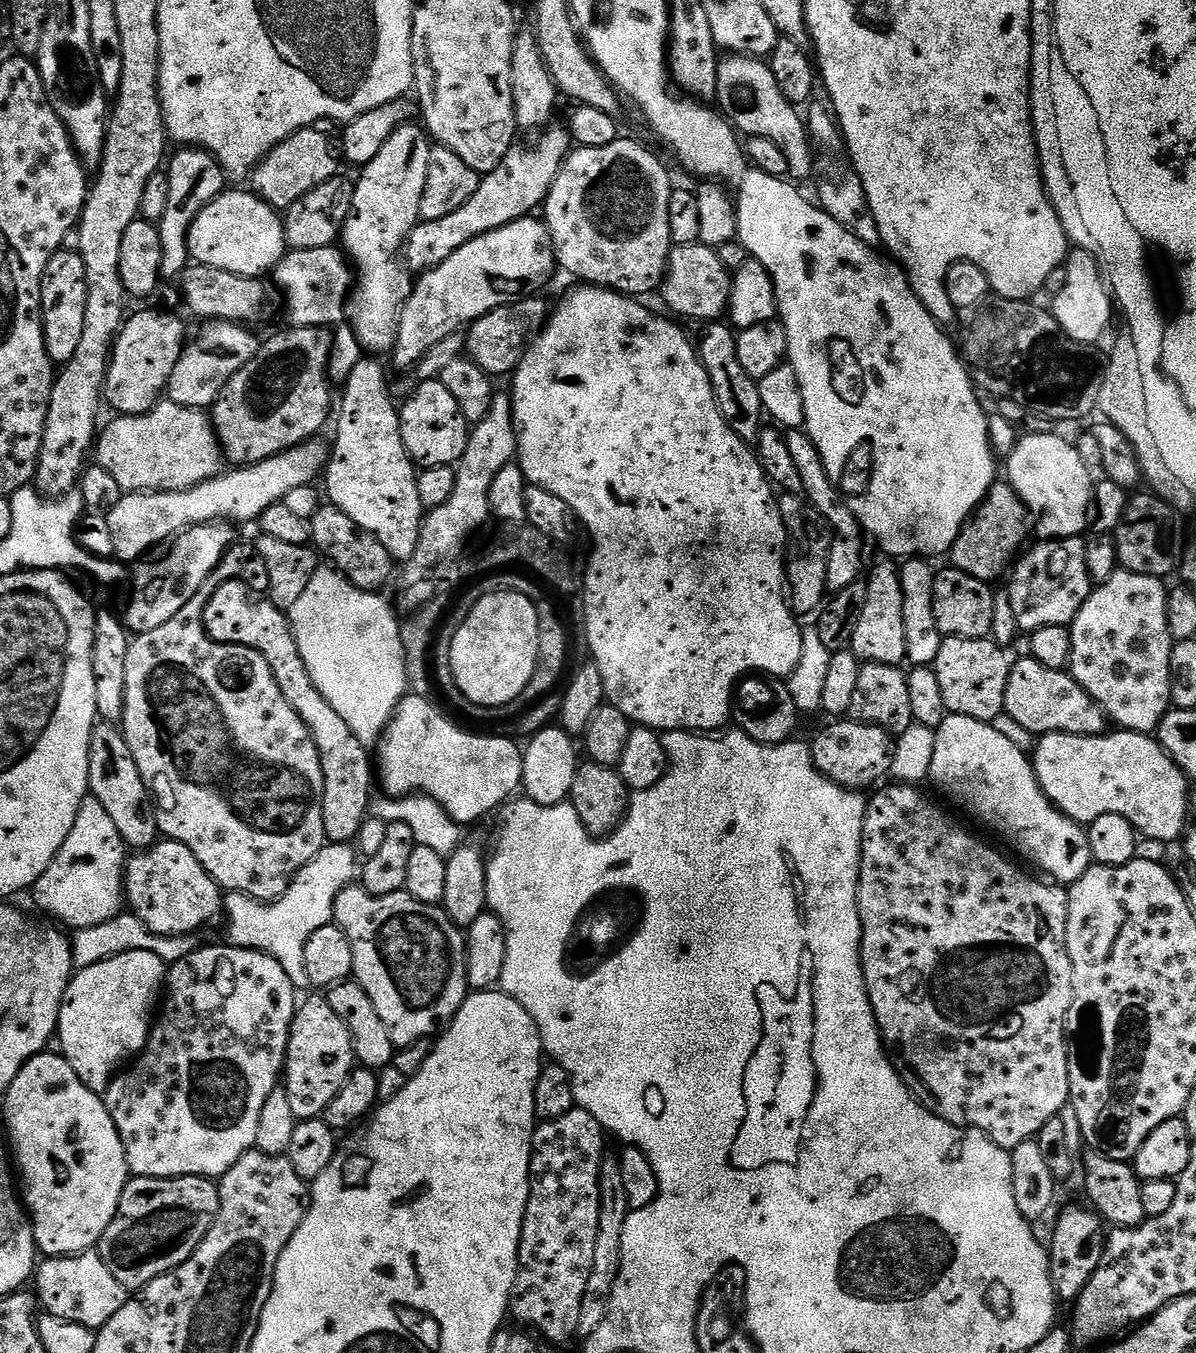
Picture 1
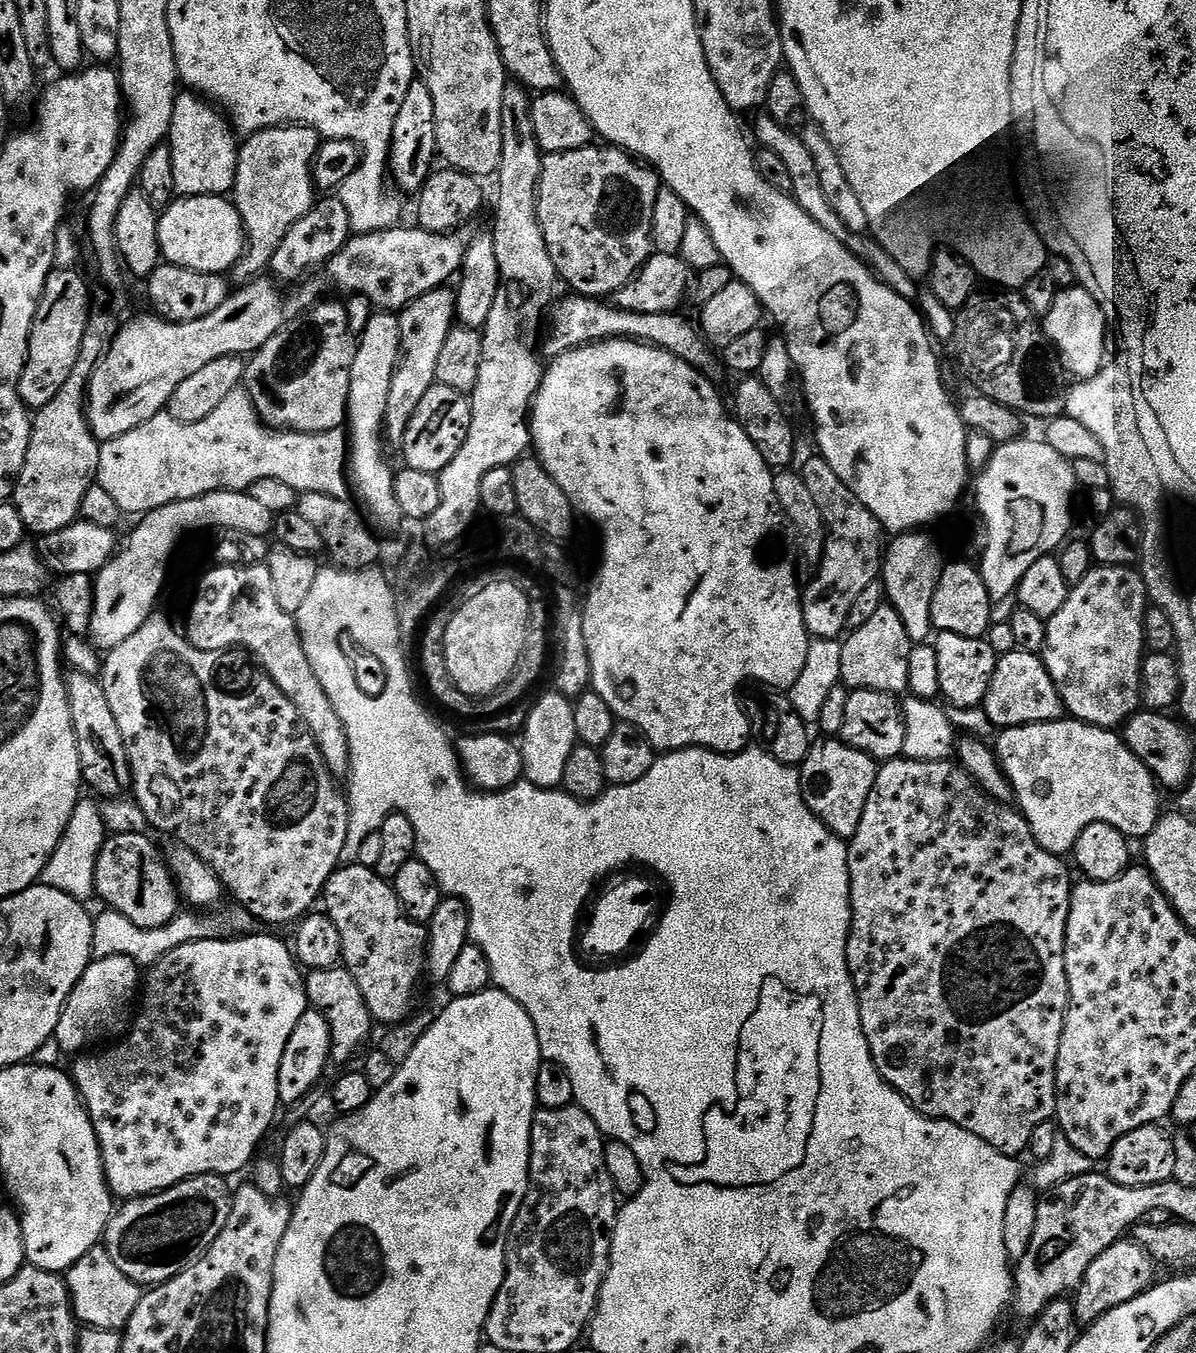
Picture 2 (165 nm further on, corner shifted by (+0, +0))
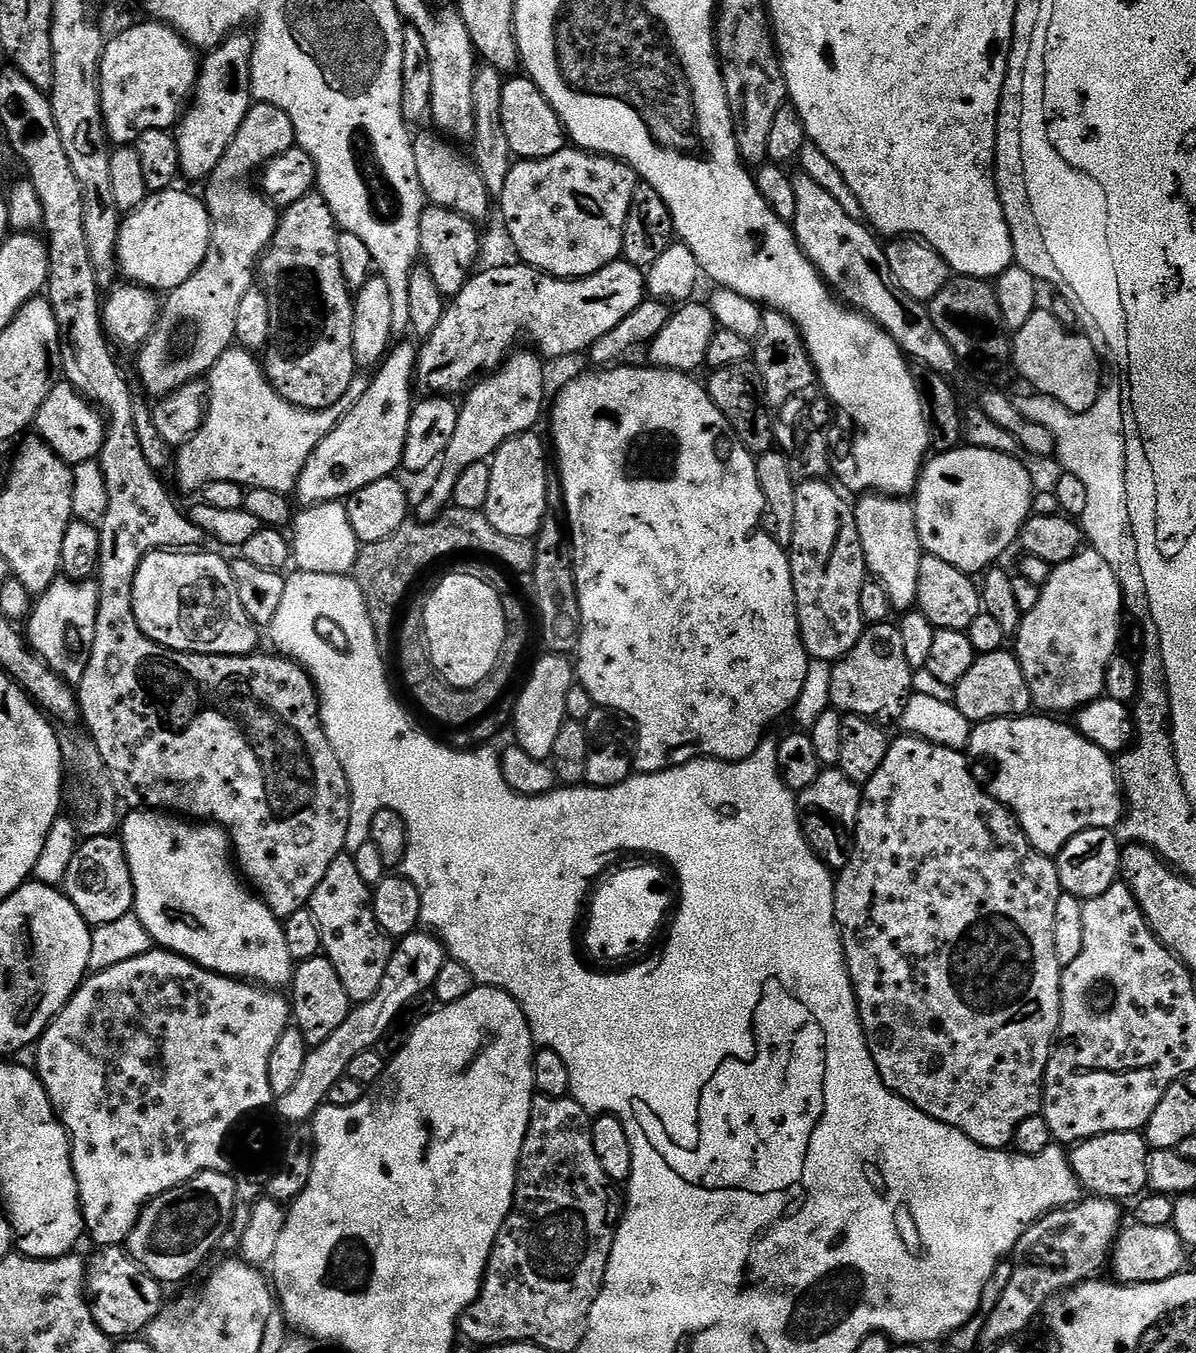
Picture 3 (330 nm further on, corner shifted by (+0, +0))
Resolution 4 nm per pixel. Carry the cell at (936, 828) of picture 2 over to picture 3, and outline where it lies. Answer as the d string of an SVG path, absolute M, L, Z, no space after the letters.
M901 735L901 740L893 739L888 746L886 762L878 766L878 774L870 778L868 783L863 785L862 799L860 801L860 817L856 823L856 845L852 848L850 862L839 873L836 880L836 922L840 925L840 937L844 943L844 960L848 964L848 973L852 979L852 988L856 991L856 1003L860 1005L860 1025L864 1028L864 1033L870 1046L870 1054L874 1058L874 1066L878 1066L878 1074L882 1082L890 1091L902 1097L906 1102L910 1102L918 1110L922 1110L930 1118L942 1122L946 1126L954 1126L966 1134L974 1142L978 1142L983 1148L1007 1149L1016 1139L1018 1126L1026 1122L1026 1118L1041 1115L1044 1106L1044 1075L1048 1069L1048 1063L1052 1057L1052 1050L1058 1040L1060 1031L1060 973L1062 971L1062 959L1056 953L1056 915L1060 912L1060 896L1062 889L1058 870L1053 857L1043 856L1035 846L1026 838L1022 826L1016 821L1015 816L1009 808L1004 807L995 795L986 793L980 789L980 784L976 781L976 776L972 773L972 768L968 765L969 757L959 748L947 748L938 746L929 740L923 740L917 736Z

